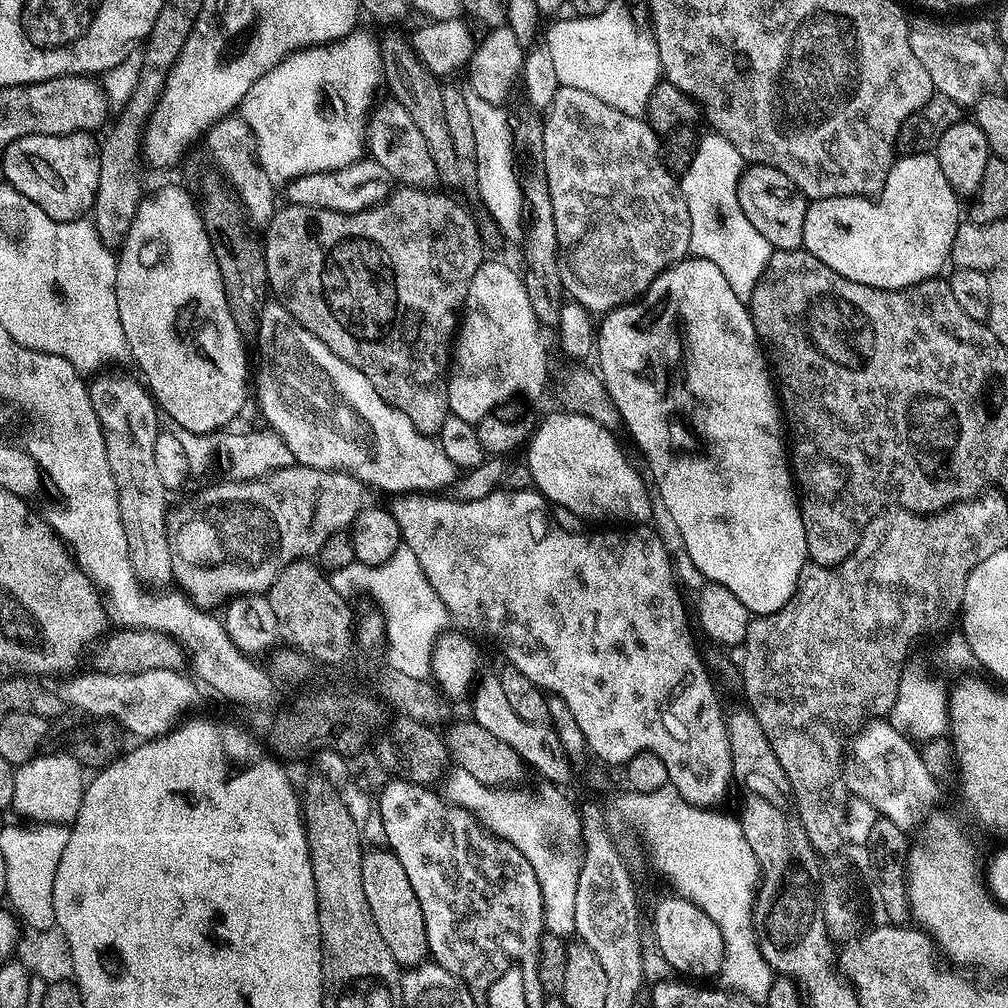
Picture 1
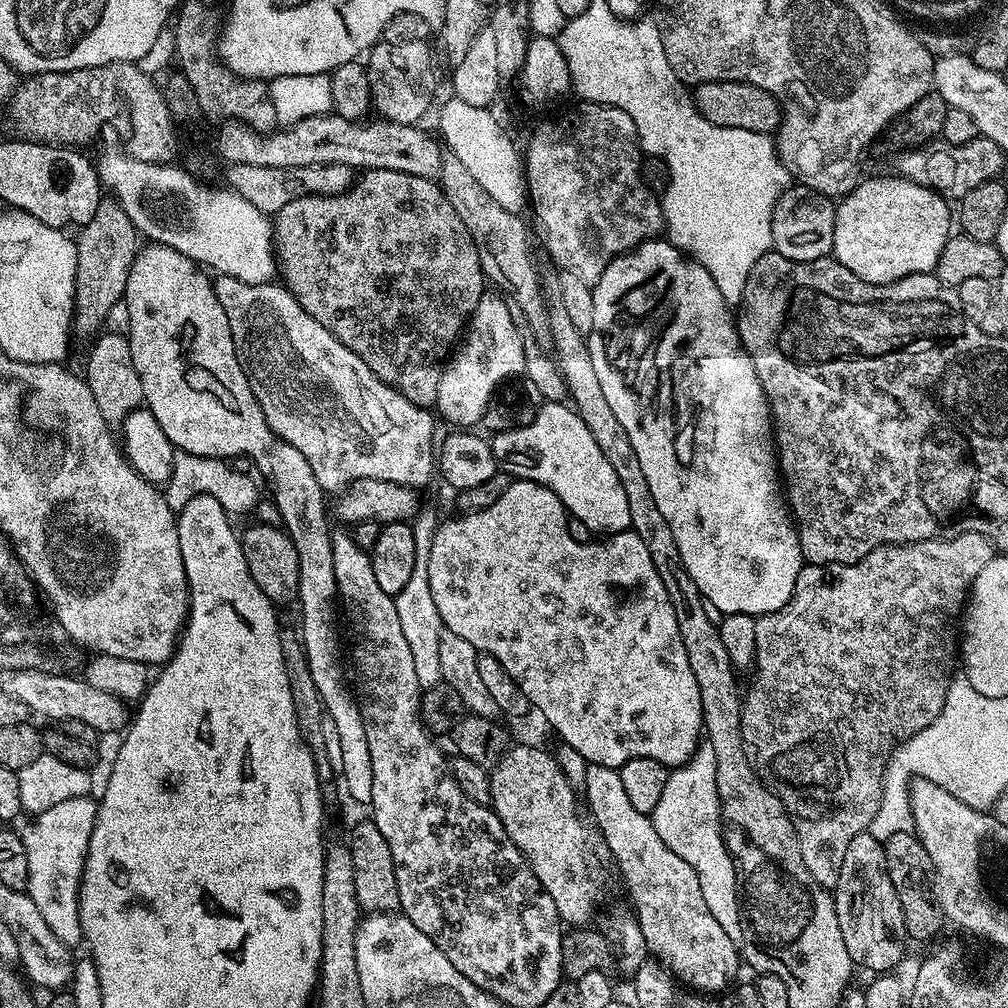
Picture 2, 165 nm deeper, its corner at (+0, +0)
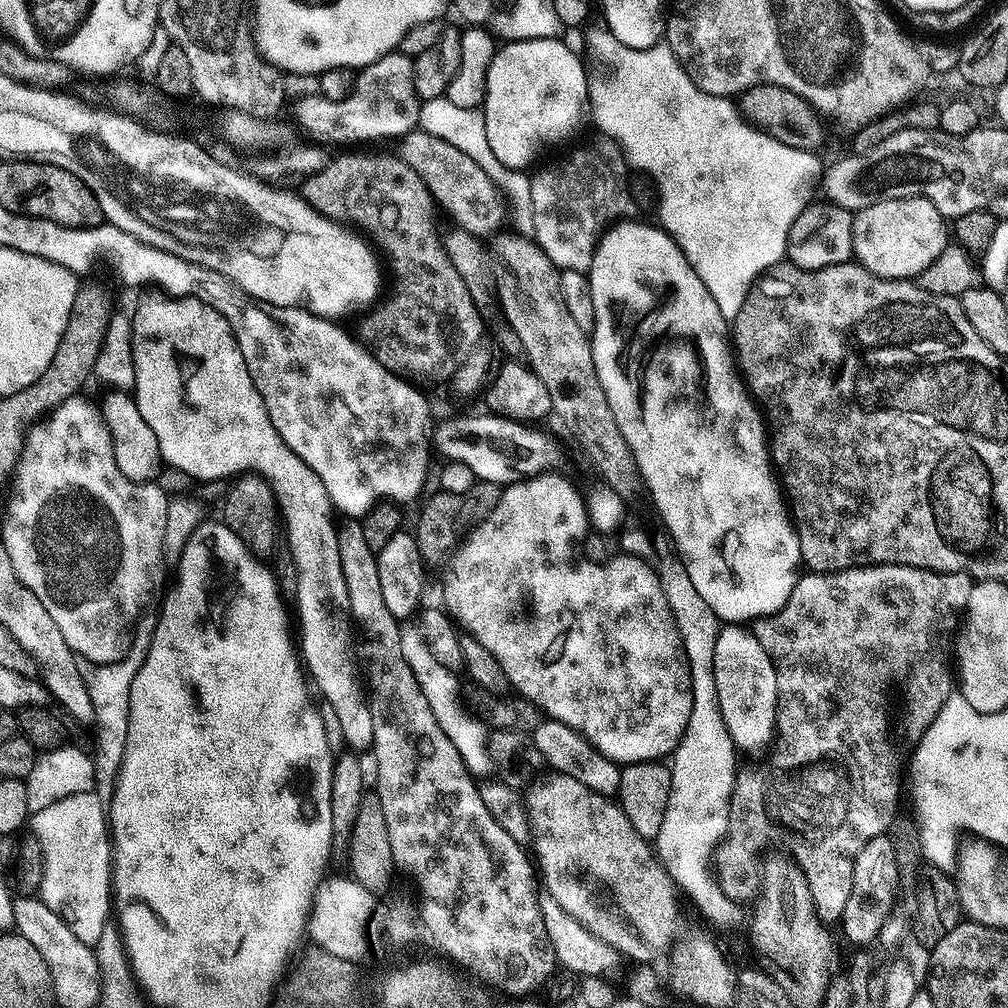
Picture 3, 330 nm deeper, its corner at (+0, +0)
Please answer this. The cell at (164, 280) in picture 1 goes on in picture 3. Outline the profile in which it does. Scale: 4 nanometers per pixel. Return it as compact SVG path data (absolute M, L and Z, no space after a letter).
M167 294L152 295L156 296L146 297L145 300L137 306L136 312L133 311L131 313L132 349L134 350L134 399L138 406L138 410L142 414L142 418L146 418L146 426L150 426L150 430L154 430L154 438L158 440L160 460L163 461L164 464L168 463L174 471L181 472L182 475L189 476L192 480L220 480L223 476L232 478L237 474L255 472L263 476L264 479L272 485L272 491L282 515L282 522L285 522L288 526L286 543L288 547L292 549L294 562L297 563L298 584L294 606L296 605L300 610L300 622L303 632L302 638L300 637L302 662L306 667L307 675L310 677L315 691L317 688L322 694L320 695L322 700L334 706L336 727L343 741L345 738L349 743L347 745L354 750L361 750L360 748L364 748L364 750L371 749L372 739L374 738L374 718L372 717L372 711L366 699L366 688L362 683L361 673L358 671L358 652L354 647L354 619L350 608L350 598L346 592L346 578L342 576L342 558L338 558L338 538L336 537L338 524L337 521L332 521L334 509L332 507L331 498L326 494L326 486L322 486L322 478L318 478L318 474L314 474L314 470L310 470L296 454L290 451L286 444L282 442L277 431L274 430L266 414L264 403L254 386L254 382L250 378L250 370L246 370L246 358L242 358L242 350L238 350L238 342L234 338L234 334L226 322L226 318L222 318L222 314L218 314L218 310L214 310L209 304L203 304L200 300L173 298Z

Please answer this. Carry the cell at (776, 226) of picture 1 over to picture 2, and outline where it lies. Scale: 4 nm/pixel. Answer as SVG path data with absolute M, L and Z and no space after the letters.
M790 186L780 195L772 211L772 248L782 254L782 258L790 258L794 262L822 258L832 251L835 221L833 197L803 186Z

